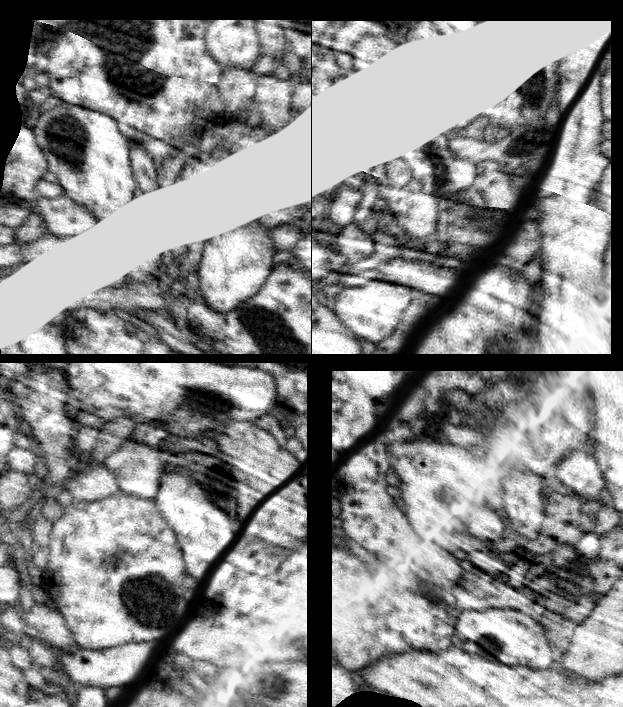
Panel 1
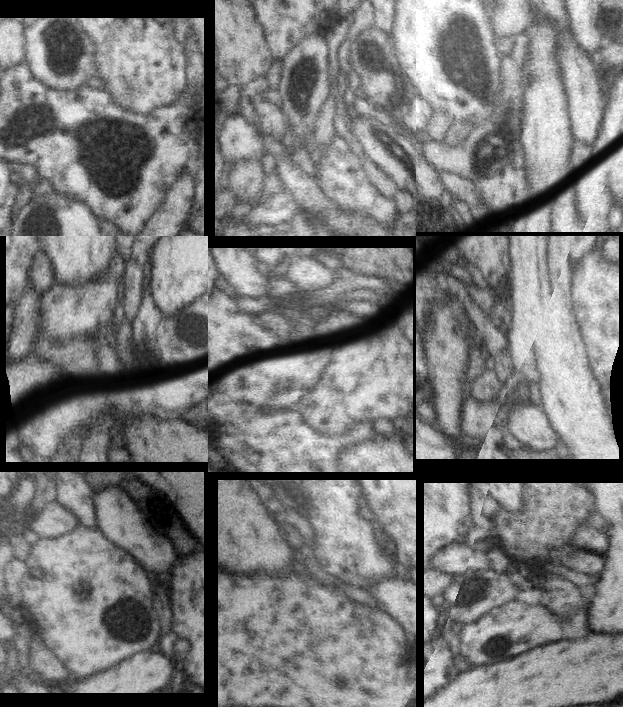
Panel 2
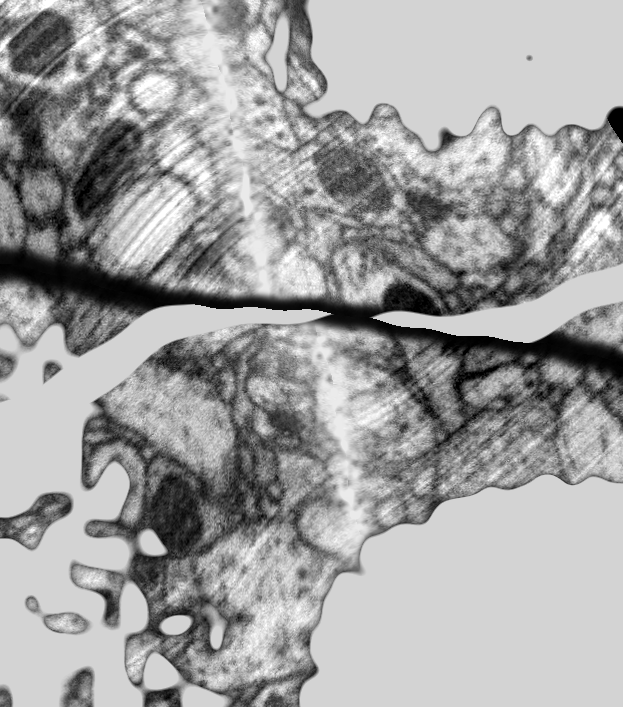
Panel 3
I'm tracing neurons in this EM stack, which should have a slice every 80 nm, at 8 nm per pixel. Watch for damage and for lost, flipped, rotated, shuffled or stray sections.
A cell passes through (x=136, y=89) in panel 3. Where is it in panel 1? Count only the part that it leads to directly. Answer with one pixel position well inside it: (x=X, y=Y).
(x=232, y=38)

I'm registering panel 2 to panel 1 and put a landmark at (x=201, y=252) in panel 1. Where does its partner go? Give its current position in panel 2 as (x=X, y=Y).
(x=153, y=263)

